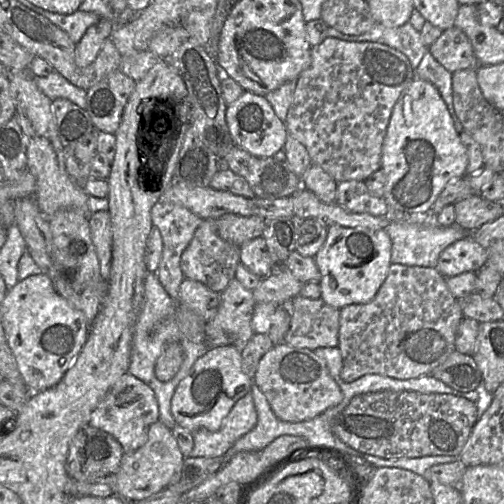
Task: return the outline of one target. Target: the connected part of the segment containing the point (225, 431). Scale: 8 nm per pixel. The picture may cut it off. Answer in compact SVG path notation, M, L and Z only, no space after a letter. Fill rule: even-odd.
M250 390L234 404L219 430L198 429L193 433L194 446L190 457L222 457L256 423L257 413Z

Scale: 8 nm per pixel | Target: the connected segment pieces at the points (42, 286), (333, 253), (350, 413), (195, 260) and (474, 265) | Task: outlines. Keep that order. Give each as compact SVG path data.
M45 274L30 275L7 290L1 304L1 321L20 376L32 392L56 385L85 344L90 324L80 310L59 295Z
M330 225L326 241L315 255L320 271L320 298L334 308L370 302L385 281L391 265L391 239L385 229Z
M383 390L354 396L331 421L332 433L351 448L384 459L417 458L429 455L458 457L478 419L477 405L451 394Z
M202 221L181 255L180 266L185 278L201 282L210 290L221 293L235 278L235 271L240 263L240 248L219 237L214 221Z
M467 236L445 248L435 268L445 278L465 272L477 273L487 264L487 258L487 248Z

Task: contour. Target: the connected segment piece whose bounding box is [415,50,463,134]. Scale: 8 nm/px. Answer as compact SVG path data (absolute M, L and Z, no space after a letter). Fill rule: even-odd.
M427 50L415 69L415 76L430 82L438 89L451 115L455 130L460 134L463 128L453 106L452 73L446 70Z

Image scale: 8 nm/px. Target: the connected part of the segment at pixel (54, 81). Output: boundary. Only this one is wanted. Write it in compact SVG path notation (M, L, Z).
M52 71L45 77L34 76L34 81L51 101L65 98L86 110L86 90L73 85L57 71Z

